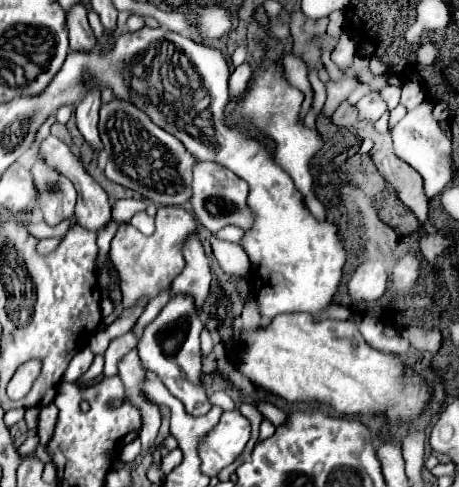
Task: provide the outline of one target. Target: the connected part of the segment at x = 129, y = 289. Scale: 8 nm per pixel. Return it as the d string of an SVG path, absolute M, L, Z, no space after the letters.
M159 207L155 217L155 233L151 237L141 235L129 223L123 223L117 229L111 241L111 259L119 267L123 279L123 307L135 307L143 297L151 301L161 291L167 291L171 287L171 281L185 267L183 245L191 235L197 235L197 219L191 211L185 211L181 207Z

